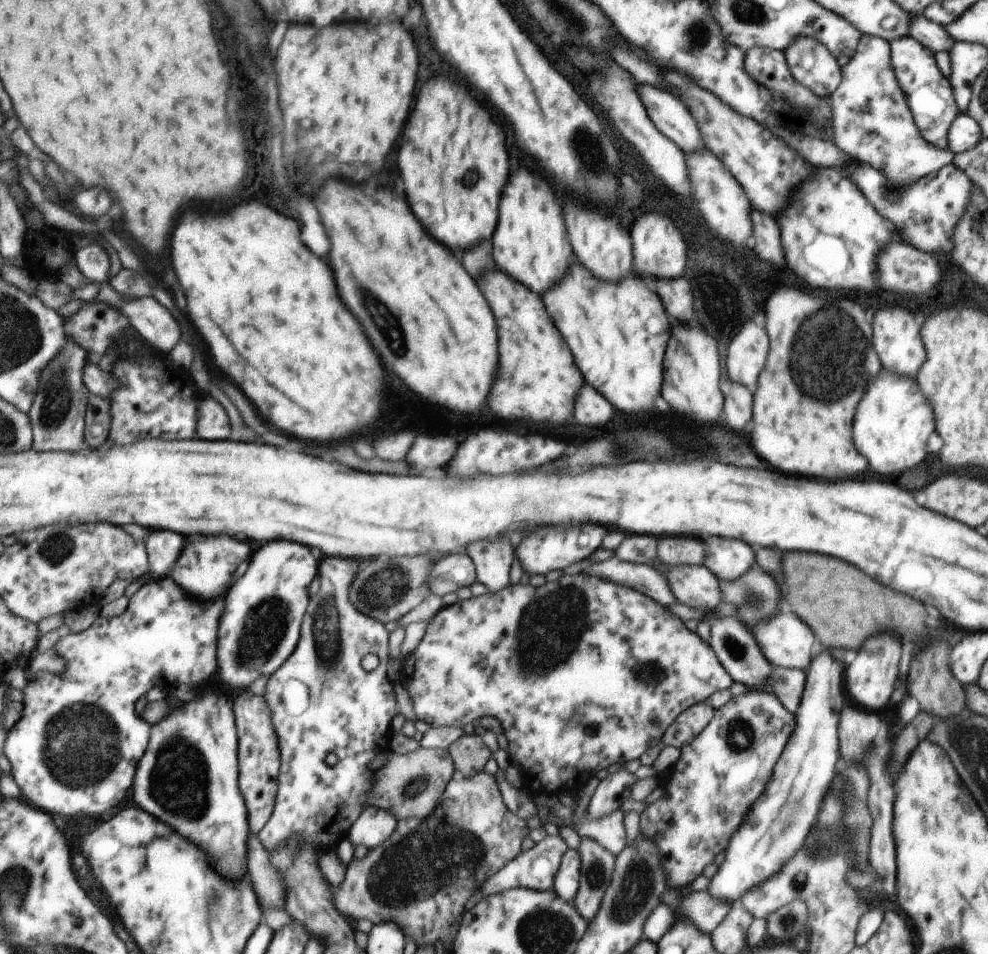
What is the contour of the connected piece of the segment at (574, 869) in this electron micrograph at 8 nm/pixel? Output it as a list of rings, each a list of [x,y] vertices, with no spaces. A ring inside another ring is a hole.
[[[567,847],[561,856],[555,880],[553,880],[553,891],[561,900],[572,903],[576,893],[579,891],[583,862],[580,853],[574,847]]]

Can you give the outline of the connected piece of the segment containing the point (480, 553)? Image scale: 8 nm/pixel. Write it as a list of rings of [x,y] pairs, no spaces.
[[[507,538],[477,540],[477,544],[469,544],[465,554],[473,562],[476,582],[486,587],[488,592],[499,592],[510,584],[508,575],[513,550]]]

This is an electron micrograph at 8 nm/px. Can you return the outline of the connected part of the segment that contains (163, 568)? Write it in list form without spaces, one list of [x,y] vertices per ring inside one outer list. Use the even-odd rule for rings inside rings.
[[[153,530],[147,538],[150,573],[148,578],[163,580],[172,578],[173,568],[185,548],[185,540],[175,532],[157,532]]]

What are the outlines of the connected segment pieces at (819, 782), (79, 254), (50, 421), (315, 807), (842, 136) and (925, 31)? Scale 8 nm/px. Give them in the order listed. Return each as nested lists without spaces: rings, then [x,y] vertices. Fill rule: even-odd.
[[[815,650],[812,664],[805,673],[805,700],[797,708],[797,732],[793,732],[793,744],[785,748],[765,796],[753,804],[749,820],[741,824],[741,832],[732,836],[725,850],[723,862],[717,872],[709,878],[707,892],[727,904],[733,904],[751,892],[753,888],[777,876],[804,847],[812,834],[811,824],[815,820],[819,802],[829,788],[833,778],[833,766],[839,758],[837,744],[837,720],[843,708],[843,666],[835,662],[827,652]]]
[[[89,244],[85,248],[75,251],[76,266],[87,280],[98,284],[109,283],[112,278],[109,278],[111,272],[111,258],[101,245]]]
[[[69,340],[68,347],[44,372],[40,382],[40,391],[37,394],[36,403],[33,404],[29,417],[32,418],[32,426],[35,436],[35,450],[79,450],[83,448],[85,440],[85,416],[89,396],[91,392],[84,382],[85,366],[90,359],[89,352],[85,348],[79,348],[73,340]]]
[[[325,558],[325,560],[321,562],[321,574],[319,575],[320,589],[312,596],[313,604],[309,604],[309,612],[305,614],[305,624],[302,625],[303,632],[301,632],[301,644],[297,646],[297,652],[289,658],[288,663],[286,663],[280,671],[275,672],[269,677],[266,685],[263,696],[265,700],[267,700],[267,704],[269,704],[269,708],[271,708],[273,728],[276,729],[277,736],[280,737],[282,758],[280,788],[278,789],[276,799],[276,809],[273,812],[272,819],[269,820],[268,824],[258,835],[268,852],[283,850],[289,842],[301,842],[301,846],[307,844],[309,848],[318,850],[318,845],[313,843],[318,832],[336,834],[337,841],[333,847],[336,847],[337,850],[340,839],[347,836],[351,831],[352,825],[365,808],[365,800],[367,800],[369,792],[373,792],[373,784],[377,782],[377,780],[375,780],[375,774],[373,774],[373,780],[371,780],[371,772],[367,770],[367,762],[373,760],[373,756],[375,756],[379,750],[383,750],[383,746],[387,744],[387,740],[389,740],[389,724],[391,724],[391,718],[397,714],[397,710],[393,708],[393,690],[391,690],[391,684],[389,684],[387,678],[385,678],[385,666],[387,666],[387,632],[385,632],[385,628],[381,626],[381,622],[367,617],[364,613],[357,610],[349,601],[349,588],[353,583],[355,574],[357,574],[357,560],[349,560],[349,558]],[[369,653],[375,654],[375,656],[379,658],[379,664],[377,664],[375,670],[365,672],[359,662],[364,655]],[[331,752],[335,752],[335,754],[339,756],[339,764],[337,764],[335,768],[327,765],[327,762],[325,762],[327,754]]]
[[[862,35],[856,53],[852,61],[840,66],[842,78],[840,85],[826,99],[825,108],[831,112],[831,129],[834,133],[832,139],[837,148],[844,154],[849,154],[851,159],[866,163],[871,168],[887,176],[889,184],[907,185],[923,176],[939,170],[943,166],[951,165],[954,162],[954,154],[948,149],[937,148],[928,144],[919,135],[912,118],[908,114],[907,104],[897,82],[890,64],[889,44],[881,38]]]
[[[912,14],[912,28],[908,36],[920,42],[925,48],[931,50],[933,54],[937,52],[949,52],[949,48],[955,44],[955,40],[951,40],[947,36],[944,28],[926,20],[920,14]]]

